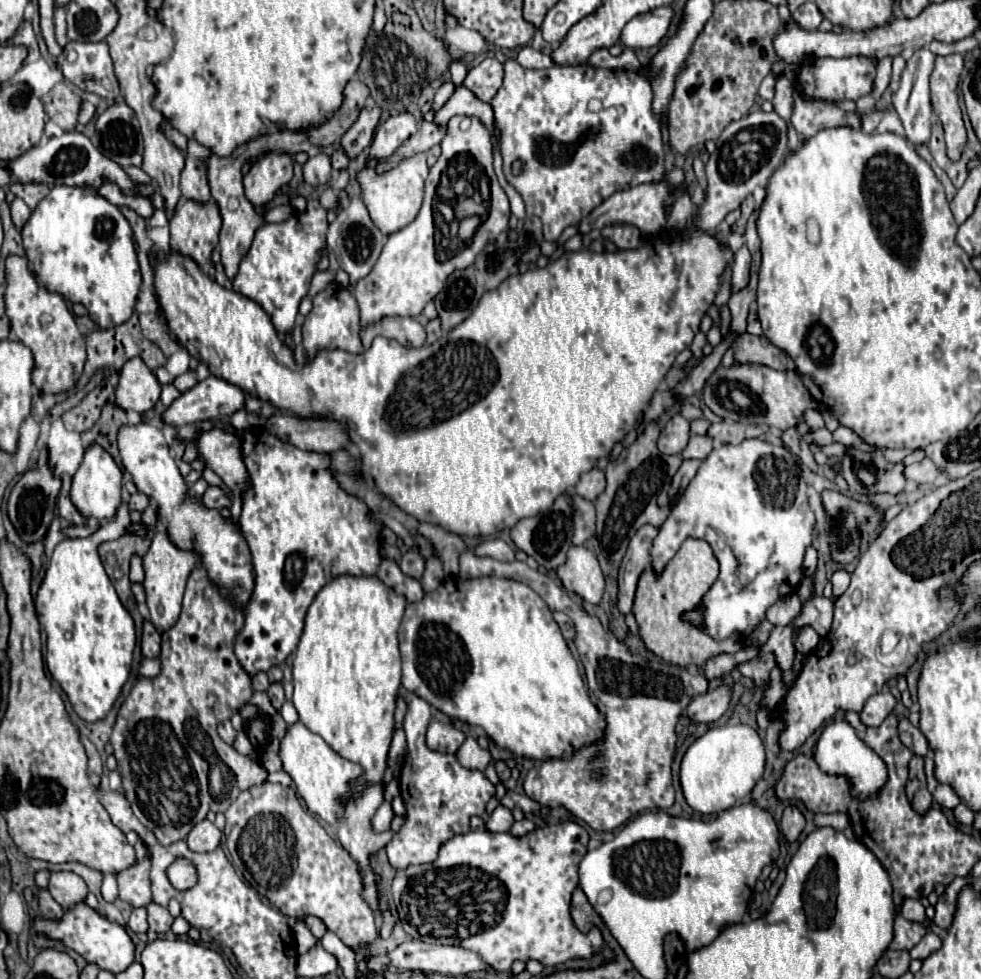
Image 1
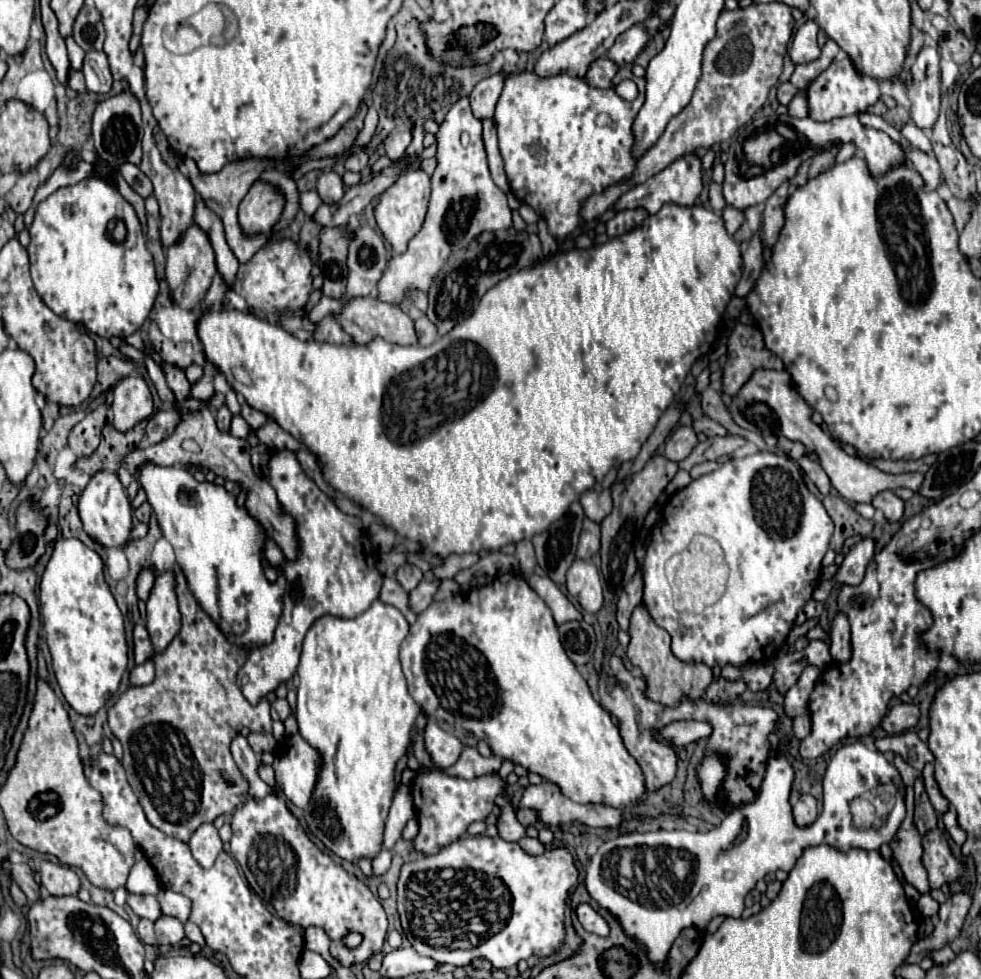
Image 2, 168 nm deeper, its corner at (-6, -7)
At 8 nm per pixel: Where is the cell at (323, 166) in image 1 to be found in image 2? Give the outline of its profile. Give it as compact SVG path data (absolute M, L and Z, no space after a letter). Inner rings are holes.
M330 169L330 171L324 171L324 173L318 177L316 191L318 191L320 199L322 199L326 205L332 205L332 203L340 201L340 197L344 195L342 177L336 175L332 169Z

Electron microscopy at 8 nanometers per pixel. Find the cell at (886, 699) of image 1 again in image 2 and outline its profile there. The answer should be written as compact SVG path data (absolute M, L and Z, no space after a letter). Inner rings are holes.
M900 703L888 711L882 721L882 729L888 733L904 733L918 725L920 709L914 703Z

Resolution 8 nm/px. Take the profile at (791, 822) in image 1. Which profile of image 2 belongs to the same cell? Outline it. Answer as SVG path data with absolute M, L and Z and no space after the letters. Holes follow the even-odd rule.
M802 795L794 805L794 819L796 825L804 827L810 825L818 817L818 801L812 795Z

